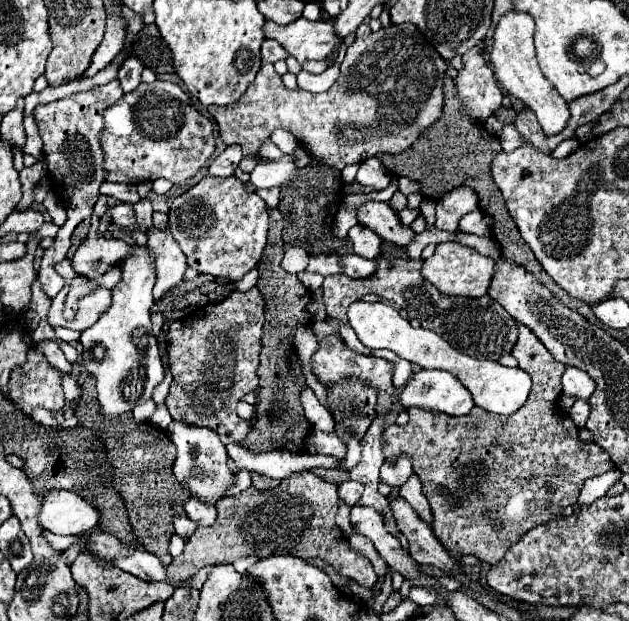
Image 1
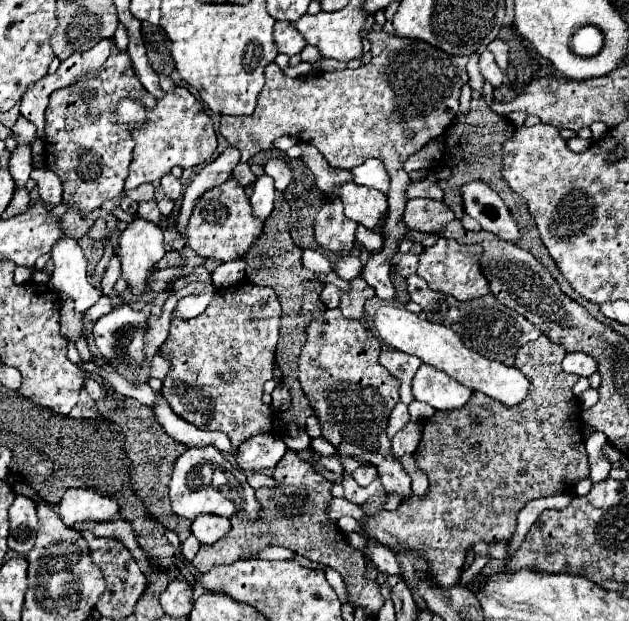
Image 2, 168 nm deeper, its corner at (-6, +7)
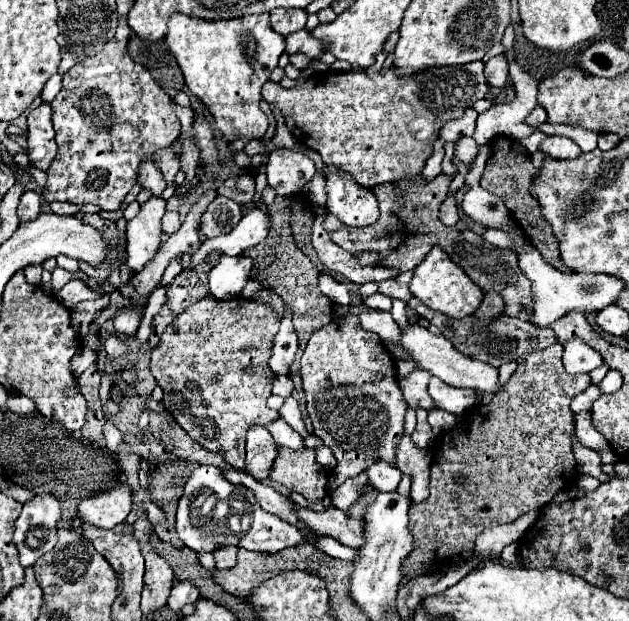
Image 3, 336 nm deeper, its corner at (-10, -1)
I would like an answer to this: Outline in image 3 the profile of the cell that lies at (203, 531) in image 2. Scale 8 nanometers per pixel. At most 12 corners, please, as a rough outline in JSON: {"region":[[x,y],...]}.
{"region":[[222,548],[214,552],[216,568],[228,570],[236,564],[236,548]]}

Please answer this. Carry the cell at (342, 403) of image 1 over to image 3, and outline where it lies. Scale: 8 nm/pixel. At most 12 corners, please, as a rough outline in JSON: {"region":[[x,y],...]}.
{"region":[[358,316],[308,340],[314,434],[328,492],[396,462],[408,410],[396,366]]}

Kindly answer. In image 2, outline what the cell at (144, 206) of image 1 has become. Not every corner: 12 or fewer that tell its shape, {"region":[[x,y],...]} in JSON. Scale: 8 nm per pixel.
{"region":[[176,86],[152,112],[120,100],[116,120],[136,142],[126,196],[154,200],[174,166],[206,162],[216,150],[212,118]]}

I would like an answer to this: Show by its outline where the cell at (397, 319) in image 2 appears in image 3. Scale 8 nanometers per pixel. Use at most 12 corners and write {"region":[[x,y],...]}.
{"region":[[412,324],[402,346],[456,388],[498,392],[498,370]]}

